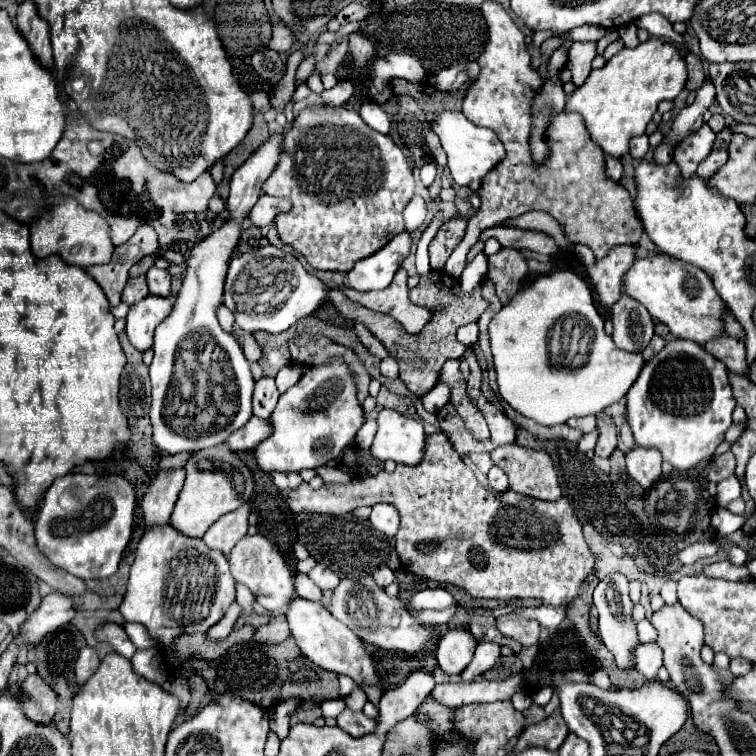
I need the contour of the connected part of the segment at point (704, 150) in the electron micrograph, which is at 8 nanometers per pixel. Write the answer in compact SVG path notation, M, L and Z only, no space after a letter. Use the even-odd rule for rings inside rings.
M704 124L698 132L688 136L680 146L674 150L674 162L680 168L684 178L690 178L696 172L696 166L710 154L716 134L708 124Z

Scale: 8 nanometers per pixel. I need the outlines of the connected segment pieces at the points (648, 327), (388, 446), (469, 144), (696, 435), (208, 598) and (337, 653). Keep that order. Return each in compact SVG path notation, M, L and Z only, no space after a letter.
M624 292L620 294L620 300L612 304L610 312L616 346L628 352L642 352L654 336L654 320L650 312L638 300L624 296Z
M382 408L378 412L378 432L370 446L376 460L394 460L402 464L418 464L424 452L426 432L422 424L396 410Z
M452 110L440 112L432 122L432 130L440 136L440 144L448 156L450 174L454 182L460 186L468 186L472 180L484 180L484 176L492 168L496 168L496 164L500 164L500 160L504 160L506 156L506 150L498 140L498 136L488 128L472 124L462 112L452 112Z
M688 340L668 342L660 354L644 362L636 382L626 394L626 420L642 448L658 448L676 470L688 470L710 458L732 424L736 402L728 368Z
M166 524L162 528L148 530L140 538L136 548L136 560L130 570L128 590L124 602L120 604L120 612L128 622L138 622L146 626L150 636L158 644L170 644L180 634L206 632L226 614L226 610L234 600L236 600L236 580L228 570L226 556L218 550L210 550L202 540L182 536L180 532L170 528L170 524Z
M296 596L290 600L290 604L284 612L284 618L288 622L290 636L296 640L300 652L308 660L312 660L316 666L336 672L336 674L348 674L356 680L358 686L362 686L362 682L380 684L380 676L376 674L374 660L362 648L362 640L346 624L336 620L324 606Z

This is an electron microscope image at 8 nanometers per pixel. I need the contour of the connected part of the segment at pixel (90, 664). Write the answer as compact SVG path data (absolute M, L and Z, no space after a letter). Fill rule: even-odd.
M82 648L80 654L78 654L78 660L76 660L76 666L74 666L74 680L78 686L86 684L86 680L96 672L100 664L100 658L96 656L96 652L92 648Z

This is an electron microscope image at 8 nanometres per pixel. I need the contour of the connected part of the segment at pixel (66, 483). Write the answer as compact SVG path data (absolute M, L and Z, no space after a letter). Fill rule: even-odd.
M66 474L64 478L56 478L52 486L44 492L42 508L36 518L36 546L40 552L64 572L78 576L82 580L88 578L110 578L118 572L120 558L130 542L132 524L134 524L134 508L136 508L136 492L132 484L118 474Z

